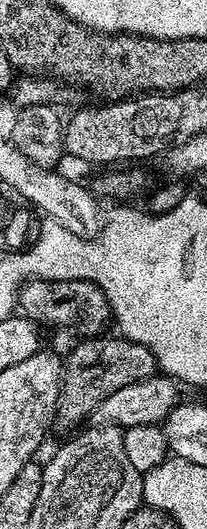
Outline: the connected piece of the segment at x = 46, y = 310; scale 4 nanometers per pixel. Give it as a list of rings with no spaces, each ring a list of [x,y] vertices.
[[[30,278],[20,288],[18,310],[23,317],[44,326],[77,326],[84,336],[100,336],[114,315],[102,288],[86,280],[46,280]]]

